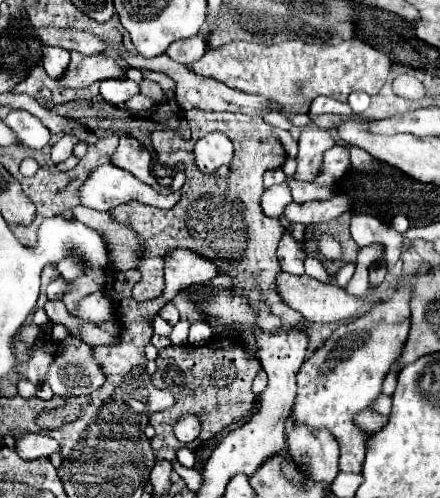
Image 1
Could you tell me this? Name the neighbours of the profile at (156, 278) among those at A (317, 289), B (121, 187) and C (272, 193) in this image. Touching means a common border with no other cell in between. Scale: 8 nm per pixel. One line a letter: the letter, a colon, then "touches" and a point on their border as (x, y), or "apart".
A: touches (287, 303)
B: touches (143, 203)
C: touches (264, 212)

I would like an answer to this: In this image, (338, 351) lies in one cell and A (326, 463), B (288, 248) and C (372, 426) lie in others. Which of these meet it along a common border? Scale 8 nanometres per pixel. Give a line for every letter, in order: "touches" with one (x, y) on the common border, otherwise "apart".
A: touches (332, 435)
B: apart
C: touches (356, 424)

